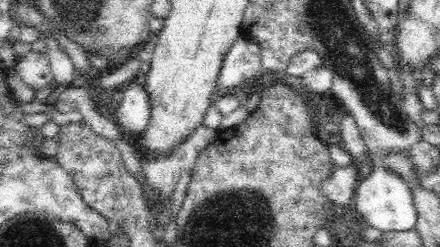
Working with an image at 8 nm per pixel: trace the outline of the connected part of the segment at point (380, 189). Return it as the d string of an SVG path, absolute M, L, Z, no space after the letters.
M375 166L372 172L360 182L353 199L353 205L362 215L363 226L378 231L410 231L418 221L414 198L410 186L397 173Z

